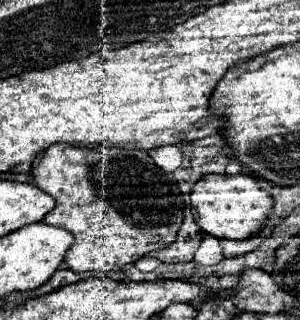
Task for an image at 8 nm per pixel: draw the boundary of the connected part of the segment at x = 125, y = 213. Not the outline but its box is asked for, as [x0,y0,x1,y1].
[31,144,183,272]

